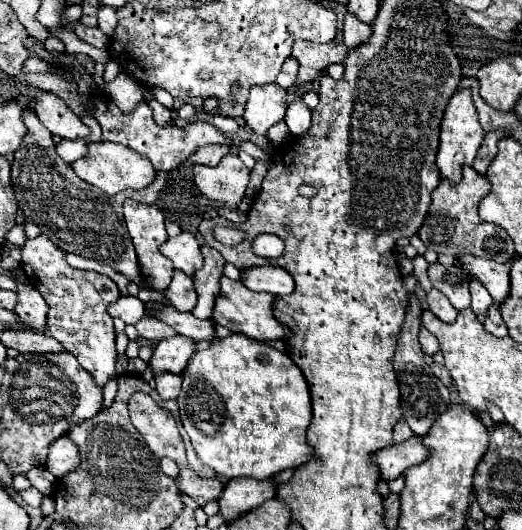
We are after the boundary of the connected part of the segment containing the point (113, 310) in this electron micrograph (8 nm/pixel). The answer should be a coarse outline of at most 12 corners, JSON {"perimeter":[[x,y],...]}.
{"perimeter":[[122,295],[108,305],[112,317],[138,323],[144,317],[144,303]]}

